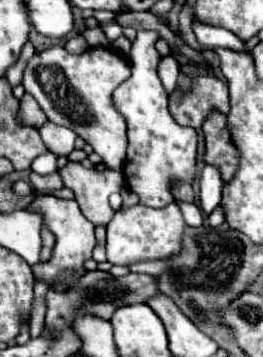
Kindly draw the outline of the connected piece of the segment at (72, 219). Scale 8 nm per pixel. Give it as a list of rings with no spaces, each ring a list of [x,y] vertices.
[[[37,196],[37,198],[31,200],[31,204],[27,206],[27,210],[39,212],[41,218],[43,218],[43,224],[45,224],[45,226],[55,234],[55,238],[57,238],[51,260],[45,262],[45,264],[35,264],[35,266],[33,266],[33,274],[35,274],[37,278],[47,280],[47,284],[55,284],[55,278],[57,278],[61,272],[65,272],[65,270],[75,270],[77,274],[85,272],[83,262],[89,260],[91,254],[93,254],[95,236],[97,243],[104,245],[106,243],[106,226],[96,227],[95,234],[93,234],[93,224],[81,214],[79,204],[77,204],[75,200],[61,200],[61,198],[55,198],[55,196]]]

